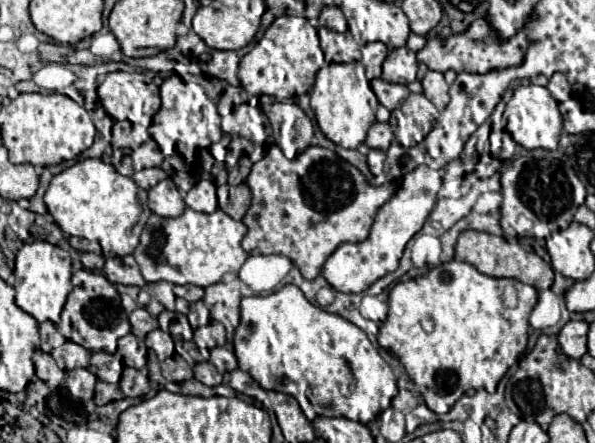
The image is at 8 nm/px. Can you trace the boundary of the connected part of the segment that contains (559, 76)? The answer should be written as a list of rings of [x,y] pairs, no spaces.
[[[553,73],[547,83],[547,89],[555,101],[565,101],[571,95],[571,85],[567,83],[567,77],[563,73]]]

